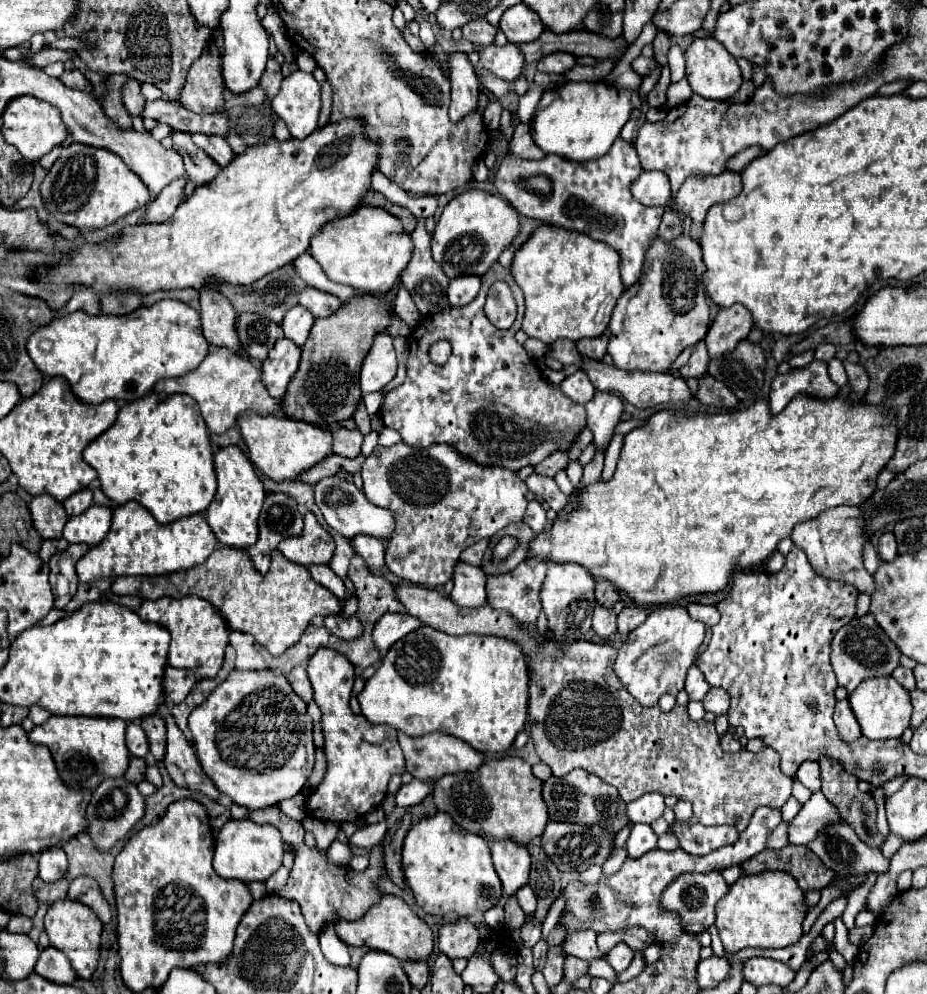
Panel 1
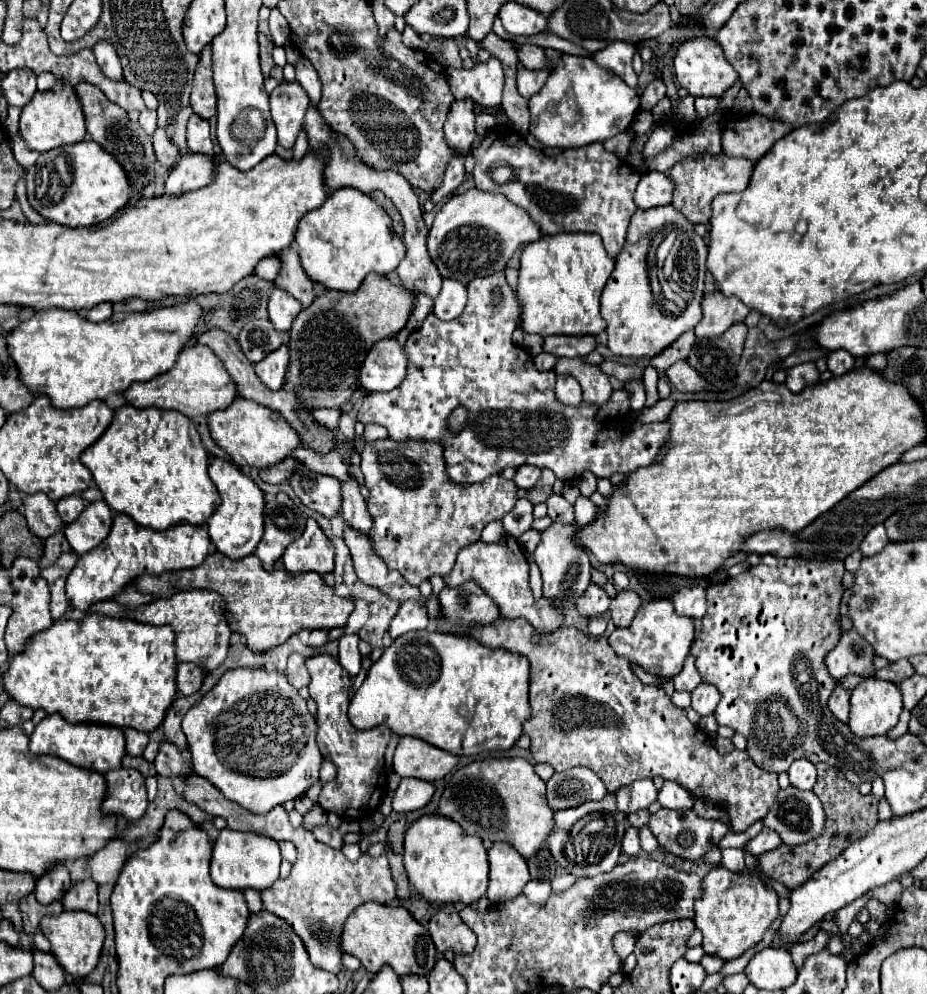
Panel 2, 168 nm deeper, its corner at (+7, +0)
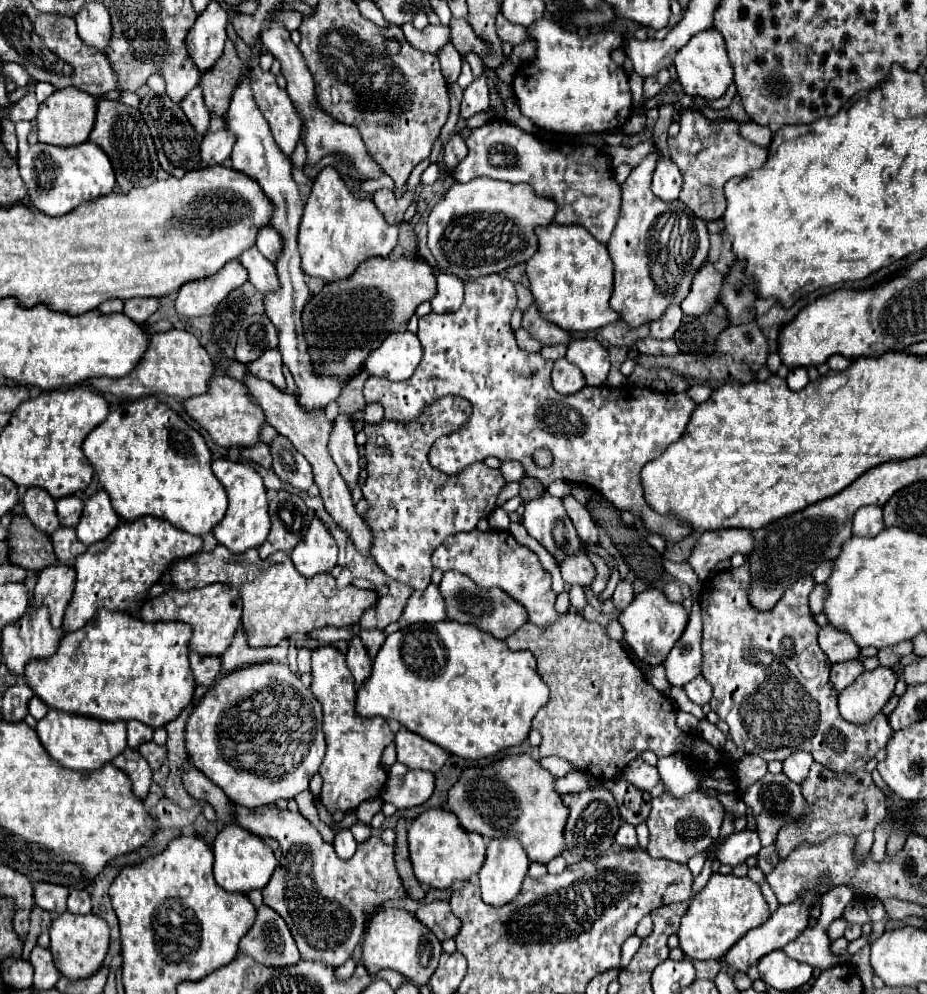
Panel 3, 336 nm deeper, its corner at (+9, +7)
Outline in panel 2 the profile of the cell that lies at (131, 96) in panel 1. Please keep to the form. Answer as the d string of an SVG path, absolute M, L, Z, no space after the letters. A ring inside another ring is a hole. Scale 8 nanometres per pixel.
M98 41L92 49L98 67L102 69L102 73L110 79L120 81L122 79L122 67L120 67L120 57L116 53L116 49L108 43L108 41Z

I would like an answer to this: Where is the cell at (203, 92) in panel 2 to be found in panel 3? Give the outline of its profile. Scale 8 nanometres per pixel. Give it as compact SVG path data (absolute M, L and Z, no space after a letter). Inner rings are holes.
M228 40L224 54L200 78L200 88L204 92L204 104L212 114L216 114L216 116L226 114L226 106L228 106L230 94L234 90L234 82L244 72L246 72L246 66L238 58L234 44Z

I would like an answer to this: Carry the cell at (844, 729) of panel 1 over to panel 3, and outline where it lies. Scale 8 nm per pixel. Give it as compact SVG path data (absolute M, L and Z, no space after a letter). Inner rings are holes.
M860 660L858 662L846 662L846 664L838 664L832 666L830 670L830 684L836 692L842 692L844 688L848 688L860 674L864 672Z

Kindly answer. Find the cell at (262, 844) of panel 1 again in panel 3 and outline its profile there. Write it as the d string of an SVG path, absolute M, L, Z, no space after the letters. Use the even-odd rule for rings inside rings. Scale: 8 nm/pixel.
M228 824L214 840L214 878L228 892L246 894L254 888L264 888L276 866L278 862L272 848L260 836L238 824Z

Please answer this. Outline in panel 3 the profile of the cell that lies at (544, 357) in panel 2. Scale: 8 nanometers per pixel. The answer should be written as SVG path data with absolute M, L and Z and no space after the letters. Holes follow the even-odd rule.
M544 346L540 350L540 354L546 360L558 360L558 358L562 358L566 354L566 346Z

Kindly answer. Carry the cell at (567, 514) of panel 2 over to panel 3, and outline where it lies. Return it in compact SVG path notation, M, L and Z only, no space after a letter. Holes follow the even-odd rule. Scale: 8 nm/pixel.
M562 496L562 504L564 504L564 510L568 512L574 528L578 530L578 536L584 542L598 542L598 530L592 522L588 510L574 496Z

